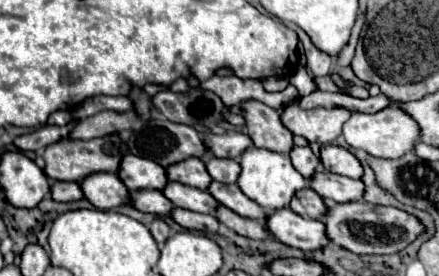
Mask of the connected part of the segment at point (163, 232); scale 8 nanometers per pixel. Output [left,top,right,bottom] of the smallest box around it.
[150,218,170,244]

